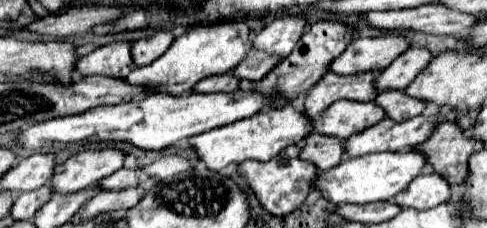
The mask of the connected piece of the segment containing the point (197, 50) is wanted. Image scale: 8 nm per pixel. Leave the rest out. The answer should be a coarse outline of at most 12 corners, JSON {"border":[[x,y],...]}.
{"border":[[242,19],[196,25],[126,79],[184,93],[252,49]]}

